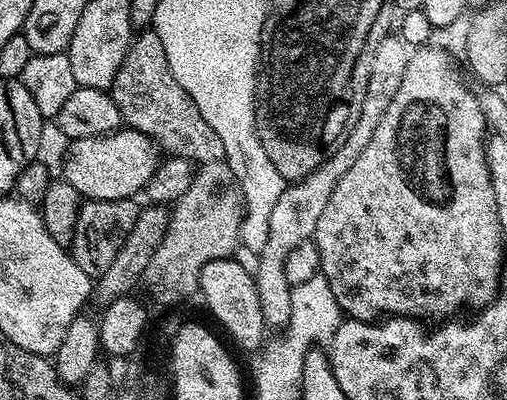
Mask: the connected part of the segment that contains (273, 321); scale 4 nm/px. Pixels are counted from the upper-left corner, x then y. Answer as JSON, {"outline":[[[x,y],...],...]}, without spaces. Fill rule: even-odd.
{"outline":[[[389,33],[378,43],[373,55],[373,67],[369,77],[368,92],[362,109],[353,128],[347,133],[339,147],[324,160],[319,169],[304,179],[289,182],[284,192],[274,204],[270,213],[270,237],[266,241],[266,249],[259,251],[259,268],[254,276],[258,297],[262,301],[262,317],[265,328],[283,328],[290,313],[291,285],[286,281],[286,256],[302,245],[302,241],[312,239],[316,233],[318,217],[322,217],[322,209],[326,209],[326,201],[330,201],[330,193],[334,193],[334,185],[342,181],[346,169],[362,157],[362,149],[370,145],[370,137],[374,137],[374,129],[378,129],[378,121],[386,113],[390,101],[394,101],[394,93],[402,86],[402,73],[406,73],[406,65],[410,65],[413,47],[399,33]]]}

